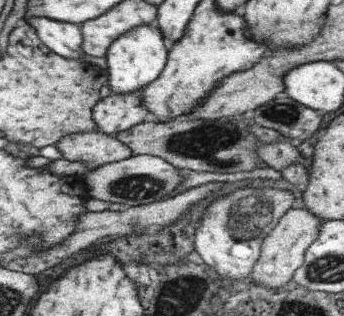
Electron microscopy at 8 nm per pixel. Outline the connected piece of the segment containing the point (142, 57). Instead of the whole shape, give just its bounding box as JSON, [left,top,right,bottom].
[104,23,168,95]

